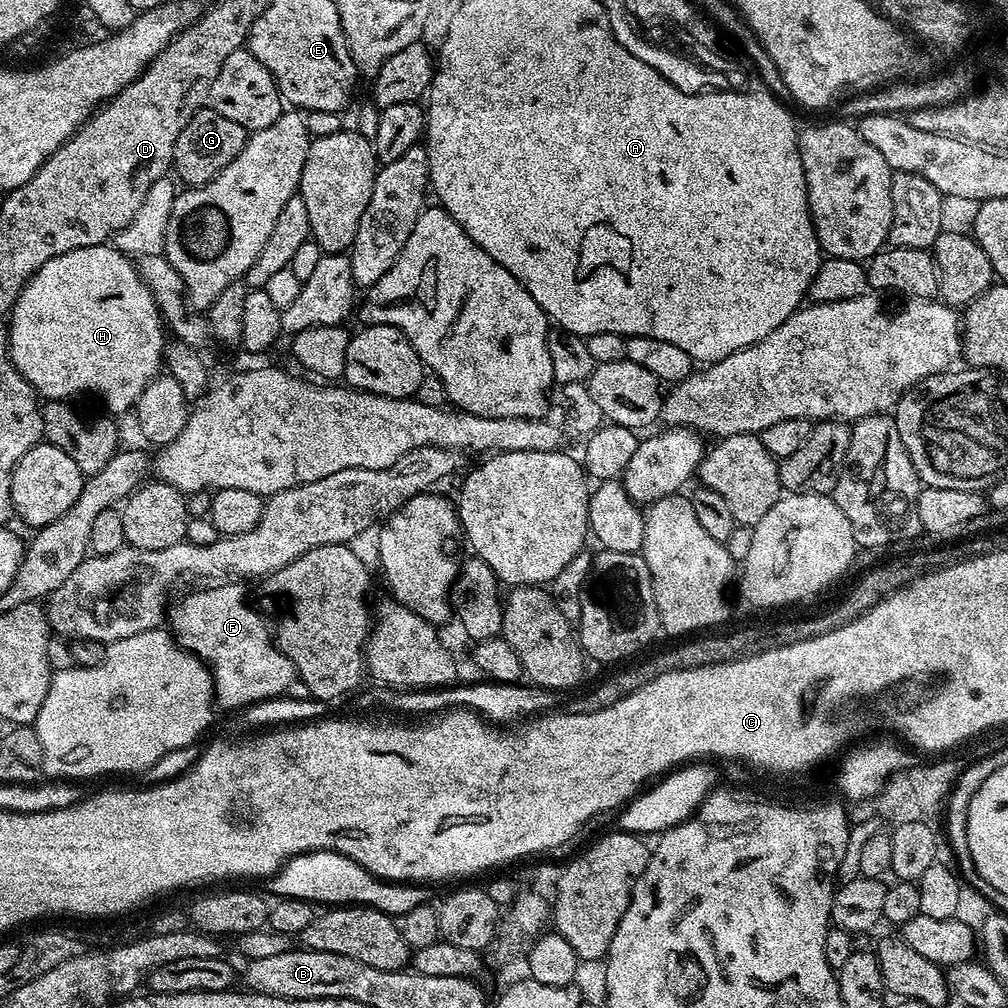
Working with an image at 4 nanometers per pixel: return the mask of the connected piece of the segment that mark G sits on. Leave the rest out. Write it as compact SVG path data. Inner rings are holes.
M211 106L200 108L192 115L190 122L182 126L178 142L174 142L172 168L177 172L175 175L179 183L184 186L195 186L213 180L222 169L230 166L230 162L234 162L234 158L238 158L242 146L246 146L249 135L247 128L238 126L238 122L218 114L218 110Z

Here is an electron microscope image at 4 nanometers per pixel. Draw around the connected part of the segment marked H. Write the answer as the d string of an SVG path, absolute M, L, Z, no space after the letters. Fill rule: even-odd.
M105 242L86 246L78 250L70 250L66 254L58 254L50 258L37 270L20 291L20 297L14 302L8 326L8 357L12 359L12 365L26 378L26 382L44 400L68 400L79 392L93 392L96 396L104 399L104 404L112 412L124 412L135 409L142 390L158 375L162 368L164 358L164 346L166 343L166 325L162 319L162 309L156 299L150 294L150 290L142 282L139 272L136 271L135 263L125 253L118 251L111 243Z

